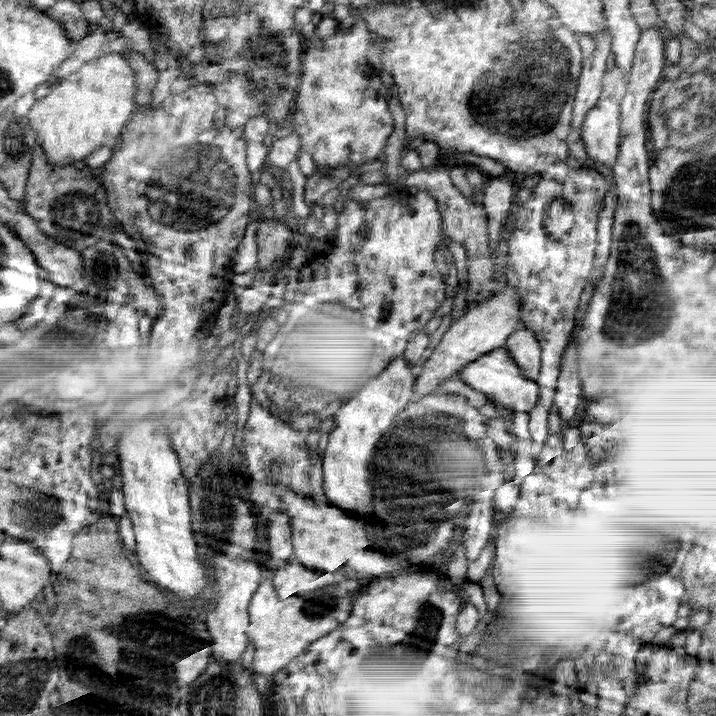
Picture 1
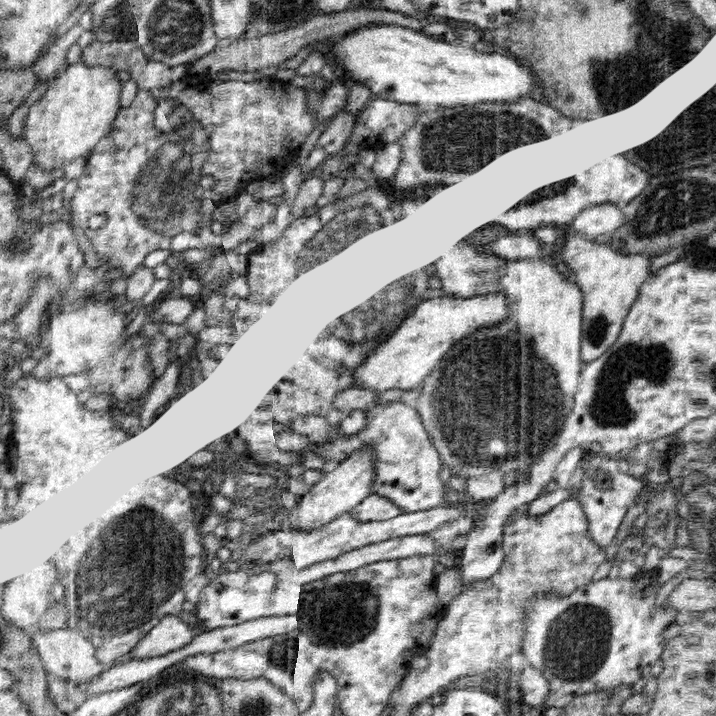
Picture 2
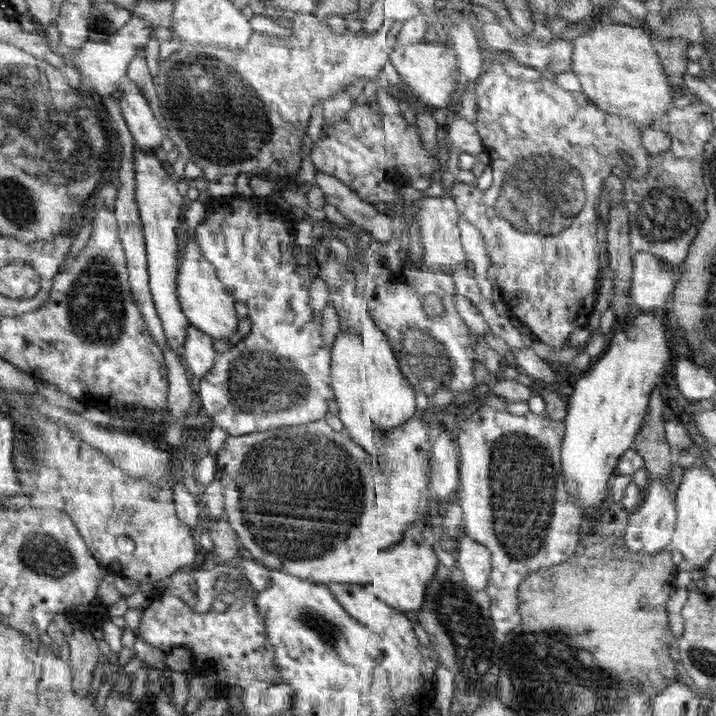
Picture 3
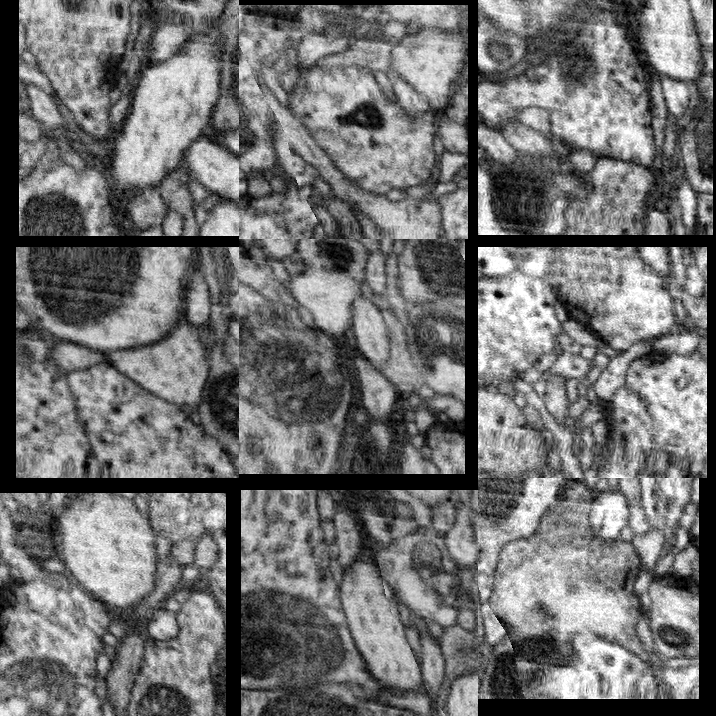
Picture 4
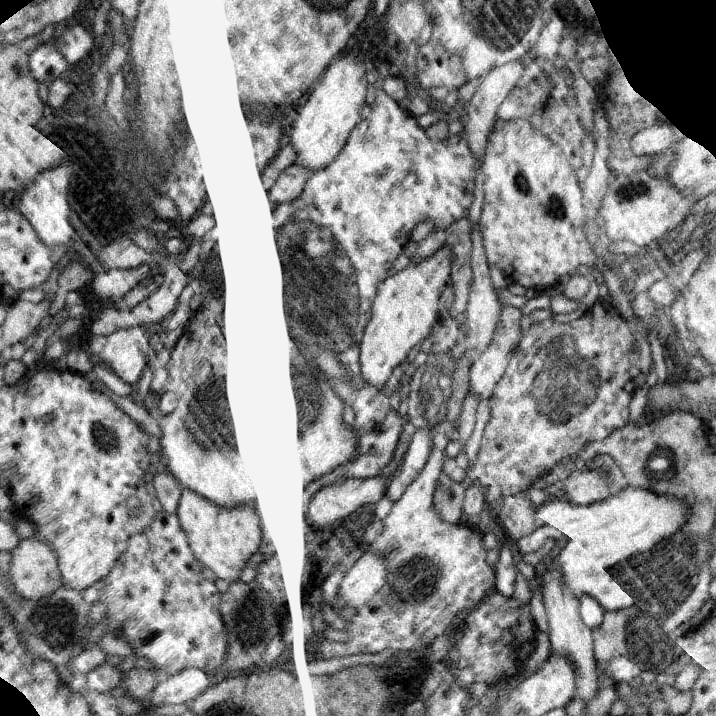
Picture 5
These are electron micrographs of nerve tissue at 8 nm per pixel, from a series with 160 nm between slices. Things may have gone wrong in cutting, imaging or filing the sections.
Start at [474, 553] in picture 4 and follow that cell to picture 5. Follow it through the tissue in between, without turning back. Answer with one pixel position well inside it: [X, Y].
[488, 368]

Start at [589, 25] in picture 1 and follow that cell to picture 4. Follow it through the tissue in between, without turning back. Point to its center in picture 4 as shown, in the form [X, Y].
[330, 296]

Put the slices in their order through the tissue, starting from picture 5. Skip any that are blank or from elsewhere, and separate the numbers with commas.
5, 4, 3, 2, 1

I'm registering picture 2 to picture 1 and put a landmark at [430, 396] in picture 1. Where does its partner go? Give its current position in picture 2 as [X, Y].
[422, 409]

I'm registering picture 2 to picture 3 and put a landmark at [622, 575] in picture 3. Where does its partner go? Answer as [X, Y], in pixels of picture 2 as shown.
[547, 35]

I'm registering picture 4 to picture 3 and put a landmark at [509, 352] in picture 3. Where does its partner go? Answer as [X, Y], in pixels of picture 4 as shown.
[41, 108]

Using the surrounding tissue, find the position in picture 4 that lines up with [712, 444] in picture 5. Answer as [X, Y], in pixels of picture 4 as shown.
[179, 652]

